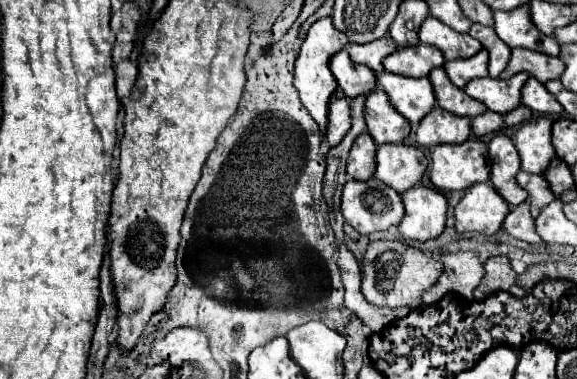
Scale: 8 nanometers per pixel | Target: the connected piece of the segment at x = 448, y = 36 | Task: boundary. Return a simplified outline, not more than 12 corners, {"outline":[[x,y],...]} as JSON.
{"outline":[[437,17],[419,29],[421,43],[435,45],[445,59],[473,57],[481,43],[457,33]]}

